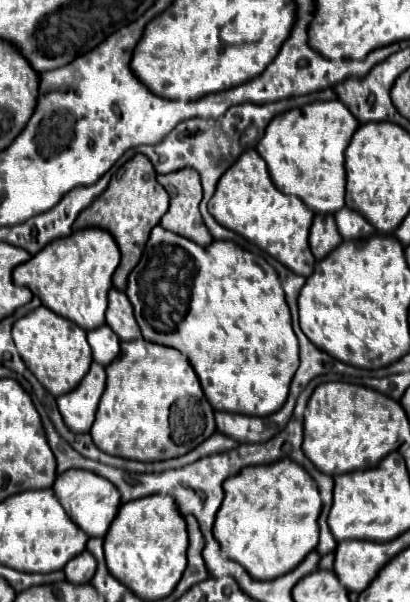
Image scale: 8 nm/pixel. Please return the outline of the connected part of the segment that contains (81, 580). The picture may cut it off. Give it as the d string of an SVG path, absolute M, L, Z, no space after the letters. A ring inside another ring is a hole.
M85 550L81 552L81 556L75 556L73 560L69 560L69 564L65 564L63 572L67 576L69 582L73 584L89 584L93 574L95 574L95 558Z

